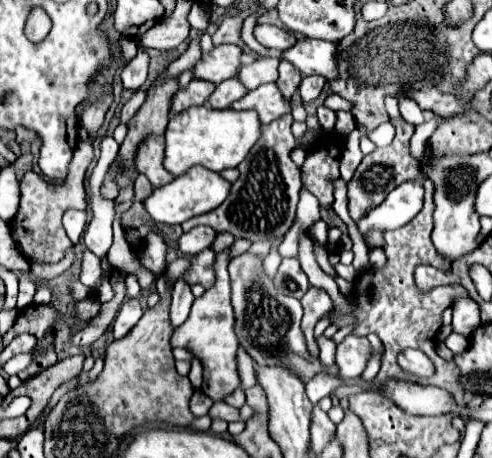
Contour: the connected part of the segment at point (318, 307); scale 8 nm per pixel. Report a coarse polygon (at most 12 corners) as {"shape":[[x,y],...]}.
{"shape":[[321,288],[303,296],[301,330],[311,354],[317,354],[313,328],[333,310]]}

